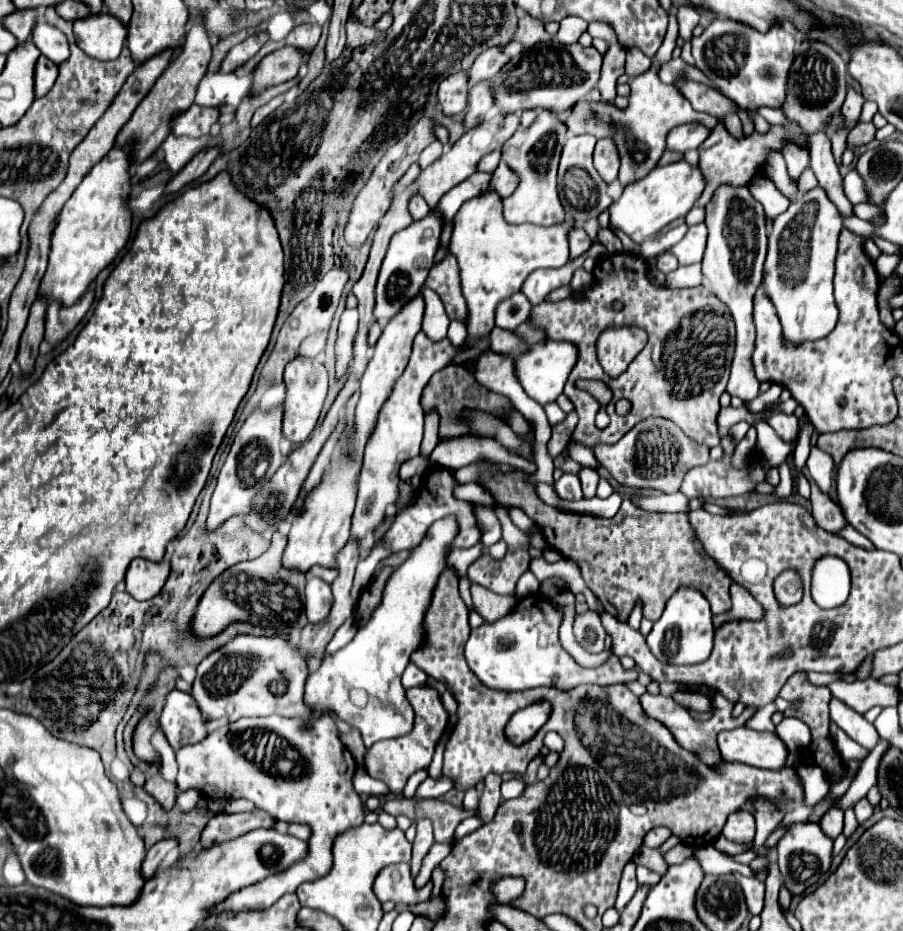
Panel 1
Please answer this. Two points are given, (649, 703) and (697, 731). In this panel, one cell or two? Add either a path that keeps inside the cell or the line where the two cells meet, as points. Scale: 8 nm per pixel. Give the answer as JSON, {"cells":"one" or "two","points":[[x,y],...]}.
{"cells":"one","points":[[693,731]]}

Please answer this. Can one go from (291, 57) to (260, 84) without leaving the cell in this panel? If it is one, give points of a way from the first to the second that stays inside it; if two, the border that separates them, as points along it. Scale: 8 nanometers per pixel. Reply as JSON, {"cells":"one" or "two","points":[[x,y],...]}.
{"cells":"one","points":[[269,67]]}

